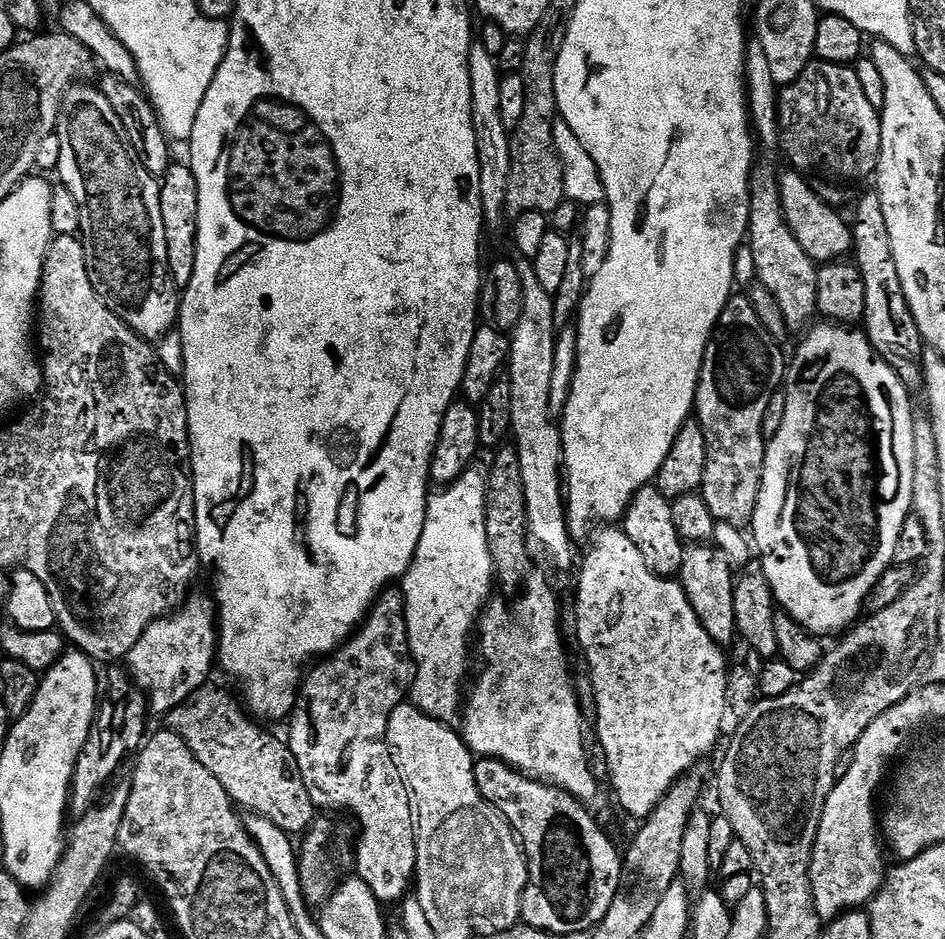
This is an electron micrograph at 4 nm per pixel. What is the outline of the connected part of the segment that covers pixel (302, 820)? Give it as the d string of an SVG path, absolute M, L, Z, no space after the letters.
M205 686L196 689L196 692L190 694L177 708L172 708L167 712L168 728L172 731L169 733L175 739L186 742L194 758L198 758L198 762L202 762L202 766L206 766L206 770L210 770L210 774L214 774L214 778L222 782L222 790L226 790L226 794L237 809L248 814L270 818L274 826L278 826L283 832L289 834L307 832L318 815L318 805L310 798L298 762L287 743L281 737L279 740L278 737L263 732L259 728L261 725L241 707L238 700L238 705L236 705L236 700L230 693L212 687Z

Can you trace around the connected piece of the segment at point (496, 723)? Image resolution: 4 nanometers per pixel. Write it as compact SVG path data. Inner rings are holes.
M535 572L527 577L519 593L521 596L513 604L493 599L480 614L478 640L480 636L480 656L484 659L485 668L481 670L480 681L473 686L472 693L471 688L467 693L462 708L462 735L469 752L477 757L501 760L532 780L553 784L577 800L589 802L599 794L600 788L588 761L584 716L580 713L576 684L568 669L568 652L564 649L564 636L560 633L560 600L547 574Z

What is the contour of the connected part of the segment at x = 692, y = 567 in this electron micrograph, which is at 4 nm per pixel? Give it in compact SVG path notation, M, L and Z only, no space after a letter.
M711 543L685 547L678 579L694 614L698 614L702 622L702 630L706 630L706 634L710 634L710 638L714 638L714 642L718 645L728 646L732 639L735 641L738 636L734 618L736 576L734 565L726 558L723 550Z

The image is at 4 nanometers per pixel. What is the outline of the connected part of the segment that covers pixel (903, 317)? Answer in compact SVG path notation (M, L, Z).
M869 190L857 202L856 213L850 216L850 227L854 263L866 286L863 331L872 349L891 366L906 387L910 390L923 389L926 345L920 337L918 322L914 322L914 314L906 302L902 278L898 278L898 262L894 262L894 246L890 246L890 230L886 230L886 214L882 212L879 192Z

